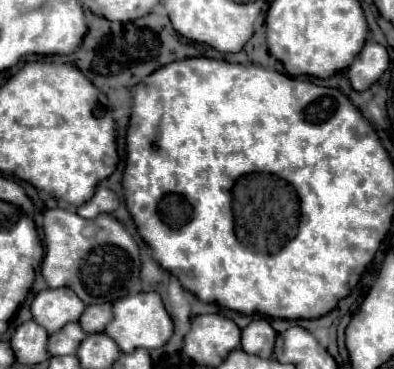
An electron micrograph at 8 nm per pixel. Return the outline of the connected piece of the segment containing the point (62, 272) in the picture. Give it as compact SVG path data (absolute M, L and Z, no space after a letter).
M54 208L44 212L44 242L46 242L46 256L42 262L42 276L50 288L74 288L78 298L84 304L102 304L114 302L118 298L128 296L130 286L138 280L140 274L140 254L138 246L126 228L110 214L98 216L94 220L86 220L76 212Z

